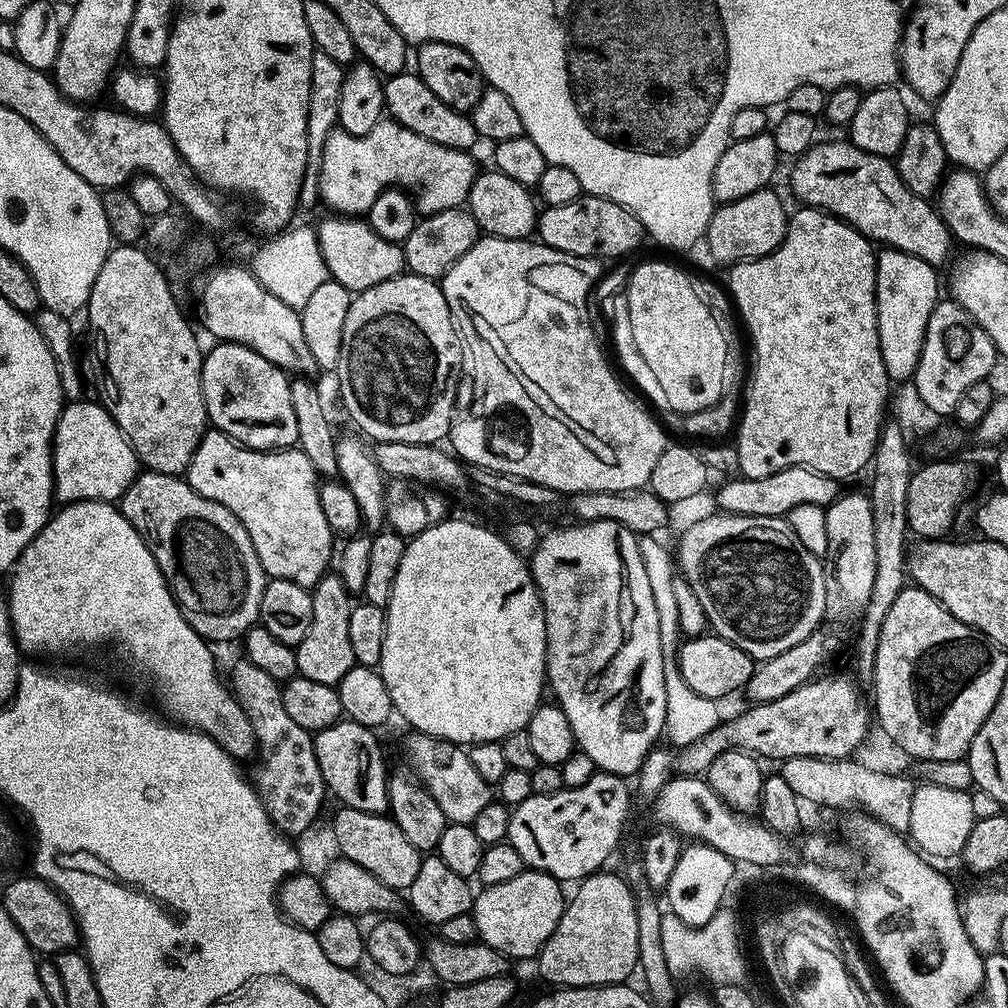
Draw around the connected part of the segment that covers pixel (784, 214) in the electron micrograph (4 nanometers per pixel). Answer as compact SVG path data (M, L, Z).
M771 187L759 188L756 192L748 192L746 198L738 198L721 203L715 209L708 223L706 233L706 245L708 252L723 266L739 264L742 260L756 260L759 256L769 256L770 253L784 241L788 235L788 221L790 219L789 209L784 209L784 204L780 201L780 196L776 192L771 192Z

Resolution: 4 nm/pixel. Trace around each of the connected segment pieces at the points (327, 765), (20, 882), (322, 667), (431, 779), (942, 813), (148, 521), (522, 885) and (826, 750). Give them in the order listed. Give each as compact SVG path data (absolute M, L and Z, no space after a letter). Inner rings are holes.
M342 718L337 724L326 726L321 732L315 733L314 743L316 745L316 757L318 758L318 770L322 770L322 778L324 779L325 789L329 793L332 792L340 799L339 803L346 808L353 808L354 810L362 810L366 814L384 814L388 812L388 781L390 779L390 772L384 769L384 756L380 753L380 744L376 741L377 733L373 729L362 726L353 720Z
M32 874L27 875L20 876L5 886L2 907L6 914L10 914L14 926L18 926L18 930L32 947L33 953L55 954L75 949L78 944L78 925L75 916L72 915L72 909L68 907L63 896L45 880L37 880Z
M326 574L311 589L314 602L314 618L310 618L310 630L306 638L295 645L296 671L310 678L310 682L322 682L339 686L342 678L357 667L354 650L350 647L350 610L354 603L353 593L346 590L339 574Z
M413 731L411 735L408 756L416 767L419 783L432 795L434 802L442 806L442 814L449 822L472 825L479 811L493 803L493 789L479 776L478 770L474 770L467 751L461 745L451 740L437 740L435 736L426 736L423 732Z
M920 782L915 785L913 790L907 835L910 837L911 843L925 857L959 857L964 851L966 838L970 838L970 830L976 824L978 817L997 815L1001 808L999 802L979 790L971 792ZM972 793L974 793L973 796L971 796Z
M144 470L120 497L118 507L134 530L147 540L148 549L154 554L154 562L158 562L176 603L199 636L209 642L232 640L235 636L237 639L259 621L266 573L254 550L254 542L250 542L250 534L246 534L242 522L238 522L226 506L195 492L187 479Z
M535 870L520 872L518 878L510 878L510 882L481 887L475 893L470 913L479 943L498 950L513 961L531 961L539 956L546 938L554 934L554 926L558 926L564 913L566 892L564 896L560 888L563 888L561 881L555 880L549 872Z
M851 675L823 676L809 680L786 694L786 698L778 698L769 704L752 704L741 716L725 724L724 721L717 723L714 730L675 753L675 771L682 776L700 776L707 773L714 758L733 750L743 750L760 758L769 756L776 762L799 756L817 756L824 760L849 759L869 734L870 708L864 705L856 689L857 681Z

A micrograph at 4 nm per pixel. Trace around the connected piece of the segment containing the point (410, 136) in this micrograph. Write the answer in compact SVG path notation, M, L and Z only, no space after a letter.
M391 118L381 119L379 124L370 130L370 134L355 136L343 130L333 130L322 147L321 168L319 172L319 199L322 204L336 214L347 214L353 218L363 217L374 206L374 198L386 188L417 184L414 191L414 204L424 216L442 210L461 207L467 201L472 184L478 175L476 160L471 151L463 152L447 148L441 144L422 138L422 134L414 134L414 130L406 130L398 121Z

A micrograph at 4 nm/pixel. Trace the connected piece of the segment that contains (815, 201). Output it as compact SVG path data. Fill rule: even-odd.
M847 139L828 140L807 148L795 157L793 164L796 165L792 168L792 192L801 205L836 216L877 245L914 254L931 268L940 270L949 263L953 255L952 233L937 209L933 205L931 208L925 197L914 194L902 182L889 157L870 154Z

